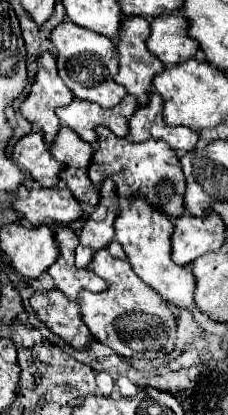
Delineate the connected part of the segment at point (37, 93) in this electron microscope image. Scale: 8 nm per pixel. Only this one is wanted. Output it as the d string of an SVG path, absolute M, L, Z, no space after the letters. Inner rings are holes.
M51 52L41 54L41 58L37 60L37 68L39 70L35 82L31 84L31 92L25 98L25 102L21 102L21 114L31 124L41 128L41 132L45 134L45 142L51 146L61 128L55 108L73 102L73 94L57 74L55 54Z

